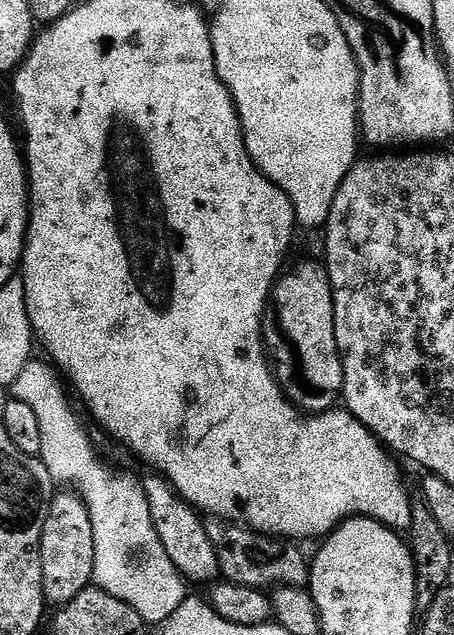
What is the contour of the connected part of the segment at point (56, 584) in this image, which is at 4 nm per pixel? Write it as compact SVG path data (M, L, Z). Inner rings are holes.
M60 491L56 495L51 513L47 516L45 528L42 530L42 586L44 599L51 605L62 606L79 596L80 589L75 588L78 576L94 575L97 568L95 554L97 545L94 538L93 524L83 497L78 491Z

